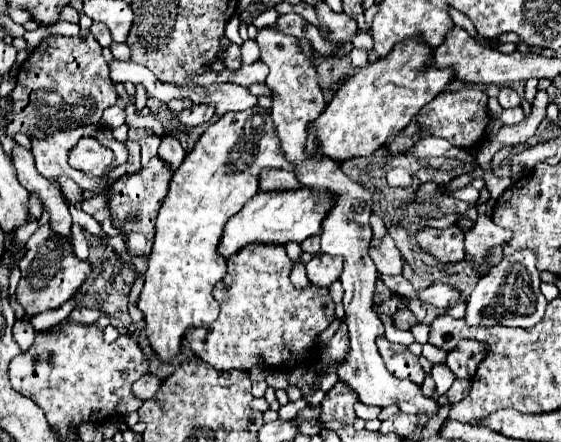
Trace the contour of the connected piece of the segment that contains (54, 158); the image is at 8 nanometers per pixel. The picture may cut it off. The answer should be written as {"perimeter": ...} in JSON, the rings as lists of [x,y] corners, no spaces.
{"perimeter":[[[100,124],[100,126],[76,126],[76,128],[70,128],[70,130],[58,130],[58,134],[46,134],[46,138],[30,138],[30,142],[32,142],[32,154],[34,154],[34,158],[36,158],[36,170],[38,170],[42,176],[50,178],[50,180],[56,180],[58,176],[68,176],[68,178],[72,178],[82,190],[94,190],[94,188],[98,186],[98,182],[94,182],[94,178],[88,178],[88,174],[84,174],[84,172],[80,172],[80,170],[74,170],[74,168],[68,164],[68,154],[70,154],[70,150],[72,150],[72,148],[76,146],[76,142],[78,142],[80,138],[84,138],[84,136],[98,138],[106,148],[110,148],[110,150],[114,152],[114,166],[120,166],[120,164],[126,162],[126,158],[128,158],[126,146],[124,146],[122,142],[118,142],[106,126],[102,126],[102,124]]]}

